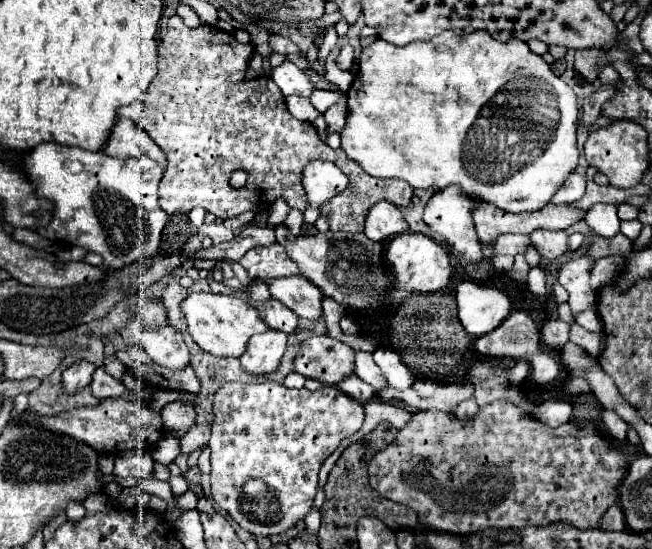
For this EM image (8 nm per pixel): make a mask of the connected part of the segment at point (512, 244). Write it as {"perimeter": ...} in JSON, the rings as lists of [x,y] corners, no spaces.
{"perimeter":[[[501,234],[497,236],[491,244],[485,244],[485,242],[479,242],[479,248],[481,248],[481,258],[491,258],[491,256],[497,256],[497,254],[523,254],[523,250],[531,244],[529,236],[521,236],[521,234]]]}

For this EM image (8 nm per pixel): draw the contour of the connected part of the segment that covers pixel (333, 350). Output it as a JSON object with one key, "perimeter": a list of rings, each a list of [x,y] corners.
{"perimeter":[[[309,336],[303,340],[299,354],[293,360],[295,372],[305,378],[319,380],[321,384],[337,384],[341,378],[353,374],[353,352],[347,344],[331,338],[331,336]]]}

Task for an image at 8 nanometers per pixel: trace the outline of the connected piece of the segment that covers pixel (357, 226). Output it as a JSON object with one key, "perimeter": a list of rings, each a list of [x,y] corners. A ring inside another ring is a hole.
{"perimeter":[[[179,16],[169,18],[167,34],[157,48],[159,72],[151,80],[149,90],[129,106],[129,118],[137,122],[167,156],[167,168],[159,182],[159,206],[169,216],[189,214],[195,206],[203,206],[221,220],[239,216],[247,210],[259,212],[263,208],[265,190],[279,190],[291,208],[305,210],[307,196],[301,184],[301,176],[303,168],[313,160],[335,162],[349,176],[349,190],[345,190],[345,198],[339,196],[339,204],[325,204],[325,208],[321,208],[321,214],[329,216],[333,232],[363,232],[365,210],[369,210],[369,206],[379,200],[387,200],[397,206],[409,204],[413,196],[409,184],[403,180],[379,180],[369,176],[355,160],[349,160],[341,148],[335,150],[327,146],[311,122],[293,118],[285,106],[281,90],[273,84],[273,80],[269,80],[269,76],[259,78],[259,90],[253,86],[253,82],[243,82],[251,52],[251,44],[239,44],[229,32],[217,30],[213,26],[187,28]],[[239,168],[249,174],[249,180],[243,190],[233,190],[229,186],[229,176]]]}

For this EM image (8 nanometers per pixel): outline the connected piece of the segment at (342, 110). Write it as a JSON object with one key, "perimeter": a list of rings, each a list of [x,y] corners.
{"perimeter":[[[341,96],[341,100],[325,112],[325,122],[327,122],[329,130],[341,132],[345,126],[345,118],[347,118],[347,104],[345,104],[345,96]]]}

